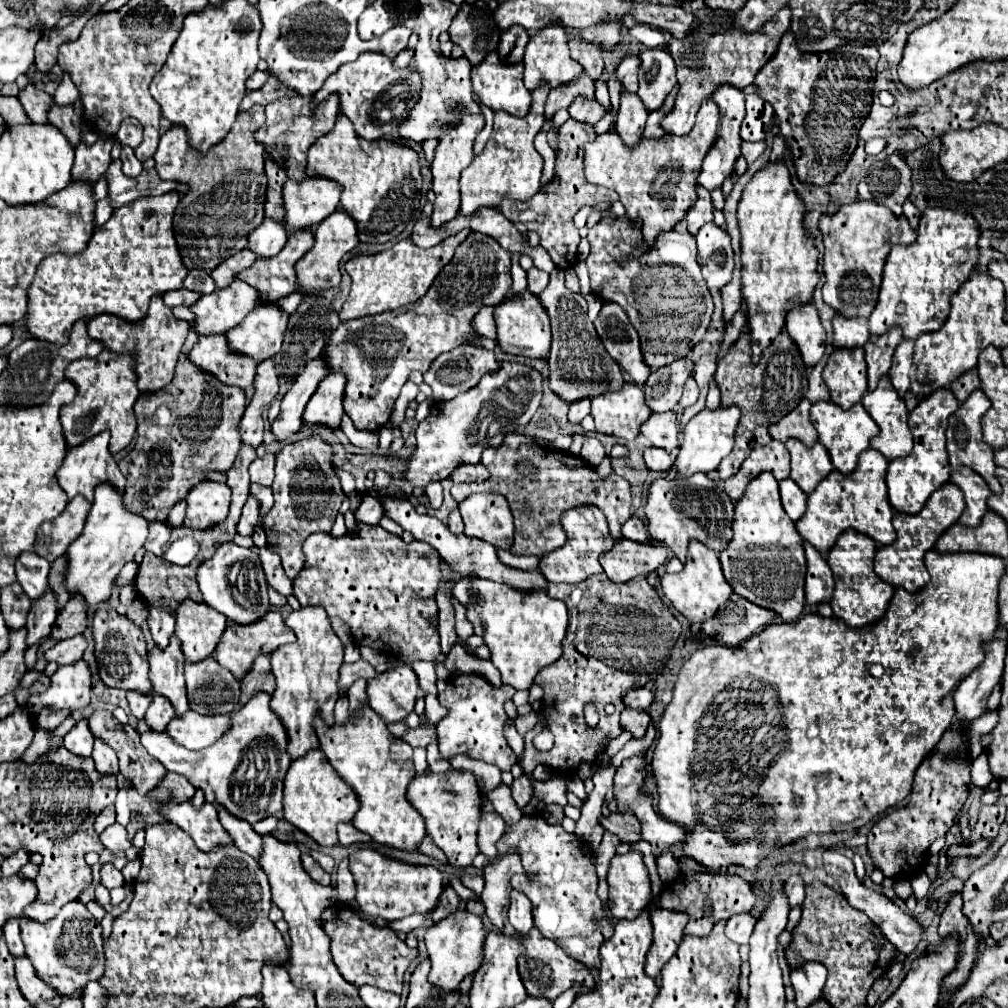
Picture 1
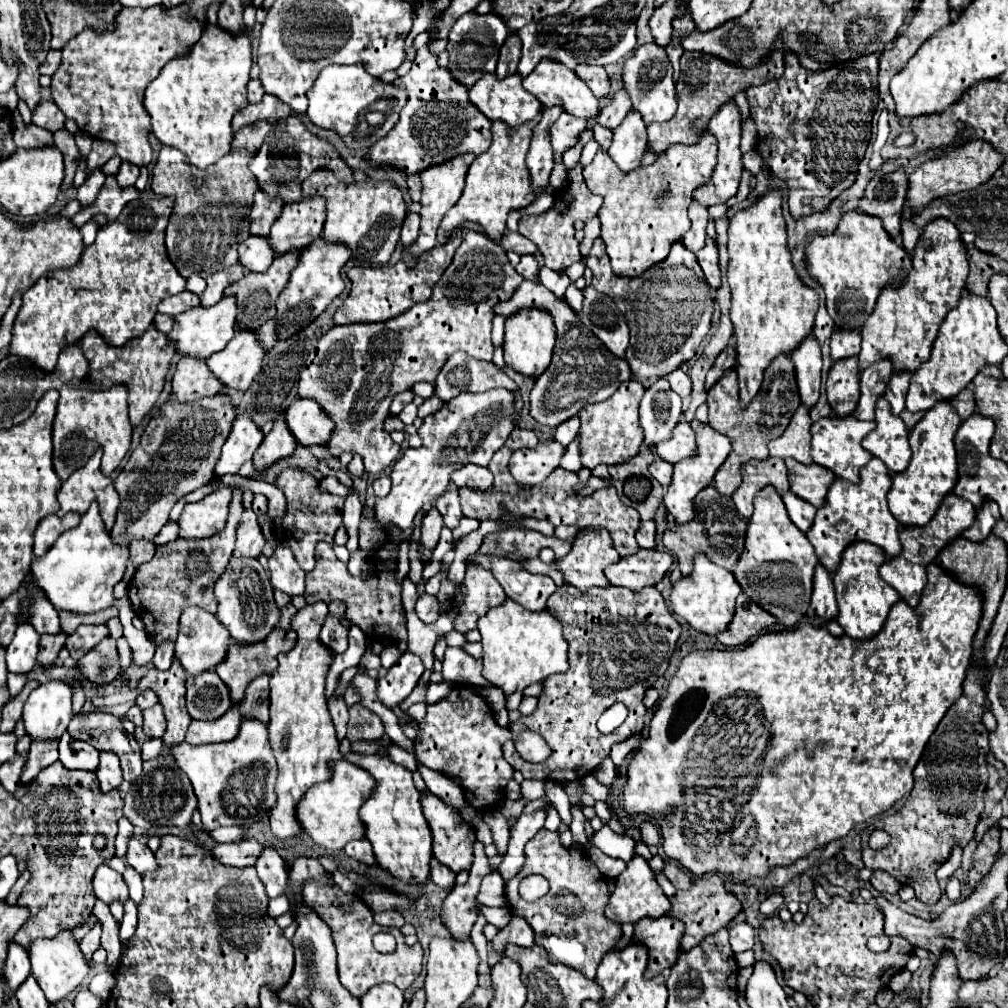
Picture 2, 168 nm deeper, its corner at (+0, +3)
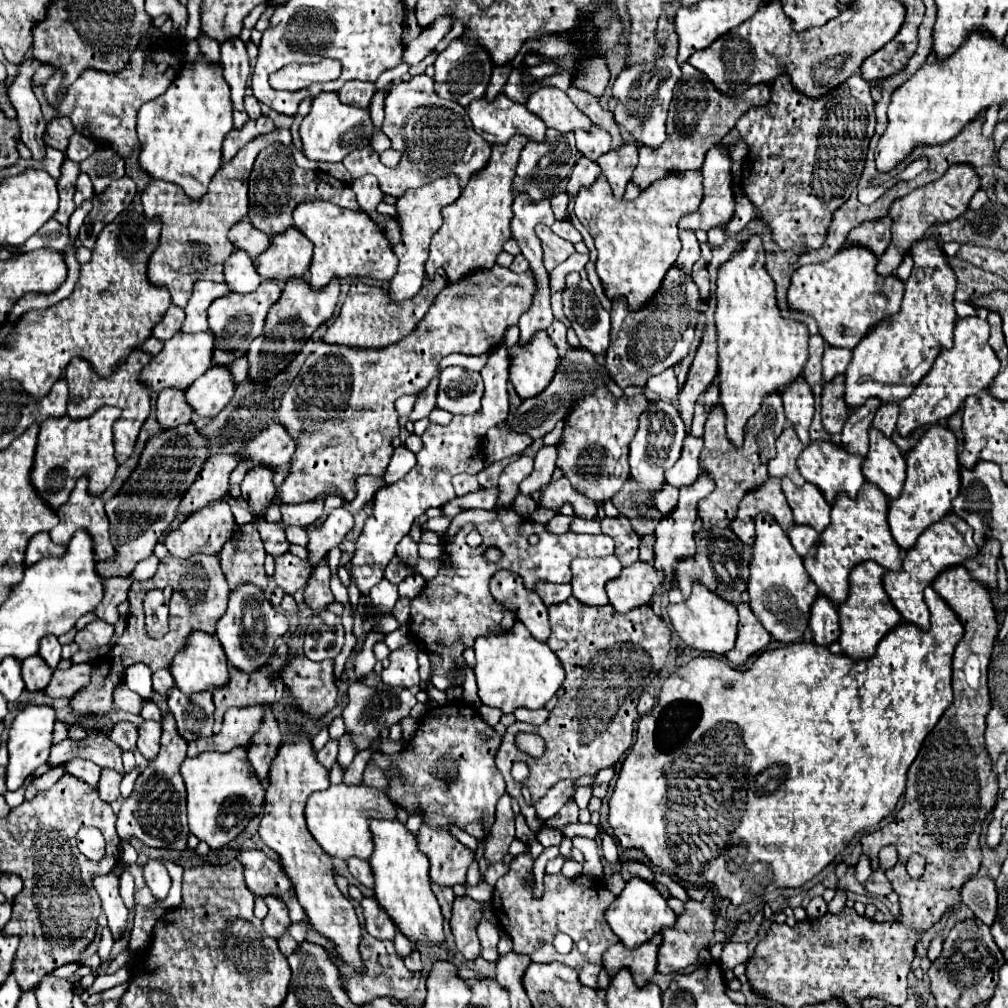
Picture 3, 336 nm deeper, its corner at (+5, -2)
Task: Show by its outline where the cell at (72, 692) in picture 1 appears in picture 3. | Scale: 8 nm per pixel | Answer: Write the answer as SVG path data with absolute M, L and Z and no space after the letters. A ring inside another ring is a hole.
M27 705L23 707L11 729L9 729L9 765L7 765L7 789L17 791L23 781L49 759L51 741L53 741L53 727L55 727L55 709L49 705Z

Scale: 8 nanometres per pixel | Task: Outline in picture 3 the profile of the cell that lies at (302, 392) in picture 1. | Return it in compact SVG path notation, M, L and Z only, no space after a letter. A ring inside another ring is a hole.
M255 467L249 471L241 483L241 495L249 499L249 509L255 517L265 515L265 507L275 497L277 489L273 485L273 467Z

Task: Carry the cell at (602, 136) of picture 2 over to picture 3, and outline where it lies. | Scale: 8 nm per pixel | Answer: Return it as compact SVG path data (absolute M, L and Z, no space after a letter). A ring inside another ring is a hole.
M581 157L579 163L577 163L577 165L573 167L573 171L571 171L569 185L567 185L567 193L569 193L569 195L575 195L581 187L591 185L591 183L597 179L599 173L601 173L601 171L599 171L599 167L597 167L595 161L591 161L589 157Z

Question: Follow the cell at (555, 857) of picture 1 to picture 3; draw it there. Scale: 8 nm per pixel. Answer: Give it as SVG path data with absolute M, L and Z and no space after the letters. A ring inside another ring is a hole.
M521 853L509 863L509 873L497 881L493 891L493 915L499 919L507 935L513 939L513 951L525 953L535 963L551 963L559 961L573 967L579 973L579 981L587 987L597 987L597 975L603 967L603 953L611 945L617 943L617 935L613 935L611 927L607 925L603 913L613 903L615 895L607 891L597 879L591 877L577 877L567 879L563 875L545 875L543 879L543 897L535 899L535 877L533 877L533 855ZM557 933L567 933L575 947L571 953L561 955L553 947L553 939ZM579 941L587 941L585 949L577 949Z

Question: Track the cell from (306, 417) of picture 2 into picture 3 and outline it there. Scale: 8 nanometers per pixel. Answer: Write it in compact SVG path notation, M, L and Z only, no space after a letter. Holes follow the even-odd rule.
M273 423L267 429L263 429L257 437L253 437L239 453L243 459L251 457L253 467L257 465L269 465L269 467L279 467L291 461L293 453L297 449L295 439L281 427L281 423Z

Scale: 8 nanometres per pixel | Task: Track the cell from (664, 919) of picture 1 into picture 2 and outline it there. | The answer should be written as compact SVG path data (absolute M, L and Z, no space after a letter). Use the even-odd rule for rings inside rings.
M670 916L656 920L644 918L634 926L632 942L638 942L648 948L648 966L646 978L652 978L676 964L678 942L682 938L682 922Z

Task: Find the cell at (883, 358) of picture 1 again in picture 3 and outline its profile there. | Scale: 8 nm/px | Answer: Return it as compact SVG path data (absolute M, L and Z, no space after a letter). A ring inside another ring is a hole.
M871 399L869 403L865 403L865 407L857 407L857 411L849 413L849 419L845 421L845 427L841 433L841 443L849 451L859 453L859 455L867 453L867 447L869 447L867 429L871 427L871 421L879 405L881 405L879 399Z

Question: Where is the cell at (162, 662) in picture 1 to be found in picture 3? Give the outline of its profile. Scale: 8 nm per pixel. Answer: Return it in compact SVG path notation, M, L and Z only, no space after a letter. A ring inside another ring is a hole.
M171 711L163 713L161 719L163 737L161 737L161 751L157 759L149 761L145 771L137 777L135 789L129 797L121 801L121 811L117 815L117 833L121 839L137 837L149 847L165 847L165 849L179 849L187 847L189 827L185 815L185 785L179 773L179 765L185 759L187 743L177 735L177 723L173 723Z

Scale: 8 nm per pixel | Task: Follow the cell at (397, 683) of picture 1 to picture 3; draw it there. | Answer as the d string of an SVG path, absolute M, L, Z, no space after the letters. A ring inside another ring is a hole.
M411 641L405 647L393 651L389 655L391 663L387 669L383 669L381 679L383 683L389 683L393 687L411 687L413 683L419 683L419 665L417 665L417 645Z

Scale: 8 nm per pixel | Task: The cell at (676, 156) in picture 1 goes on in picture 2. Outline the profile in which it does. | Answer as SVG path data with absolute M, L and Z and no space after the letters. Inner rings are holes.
M704 134L698 146L670 146L670 150L666 150L662 158L656 158L652 166L632 170L630 174L622 174L604 150L600 150L584 168L582 174L588 190L604 200L596 216L602 226L600 238L606 244L616 276L642 276L670 254L672 244L684 238L690 230L688 206L692 202L692 192L710 182L716 166L716 148L714 136Z

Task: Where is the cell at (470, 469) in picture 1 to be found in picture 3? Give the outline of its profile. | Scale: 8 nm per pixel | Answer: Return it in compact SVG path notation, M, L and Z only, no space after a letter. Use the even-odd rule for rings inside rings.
M459 473L453 477L453 487L455 487L455 493L461 497L461 495L467 495L467 493L475 493L481 489L477 477L473 475L467 475L467 473Z

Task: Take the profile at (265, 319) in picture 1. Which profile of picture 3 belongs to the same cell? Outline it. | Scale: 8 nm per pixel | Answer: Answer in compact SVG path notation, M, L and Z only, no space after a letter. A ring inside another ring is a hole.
M213 365L205 375L201 375L201 379L197 379L197 383L193 383L193 387L185 391L185 397L201 417L215 417L231 401L235 389L237 383L233 381L231 367Z

